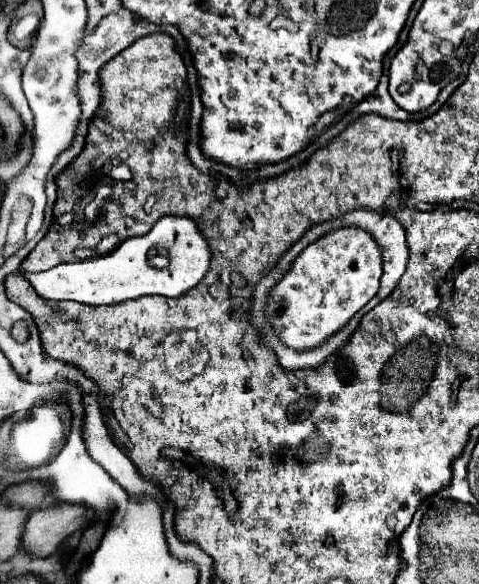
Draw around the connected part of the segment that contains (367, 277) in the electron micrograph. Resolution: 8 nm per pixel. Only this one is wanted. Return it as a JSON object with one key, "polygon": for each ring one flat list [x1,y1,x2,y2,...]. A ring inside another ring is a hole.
{"polygon":[[343,227,321,237,293,261,289,273,271,289,267,315,279,339,297,349,313,349,367,305,379,289,381,249,375,239,355,227]]}

